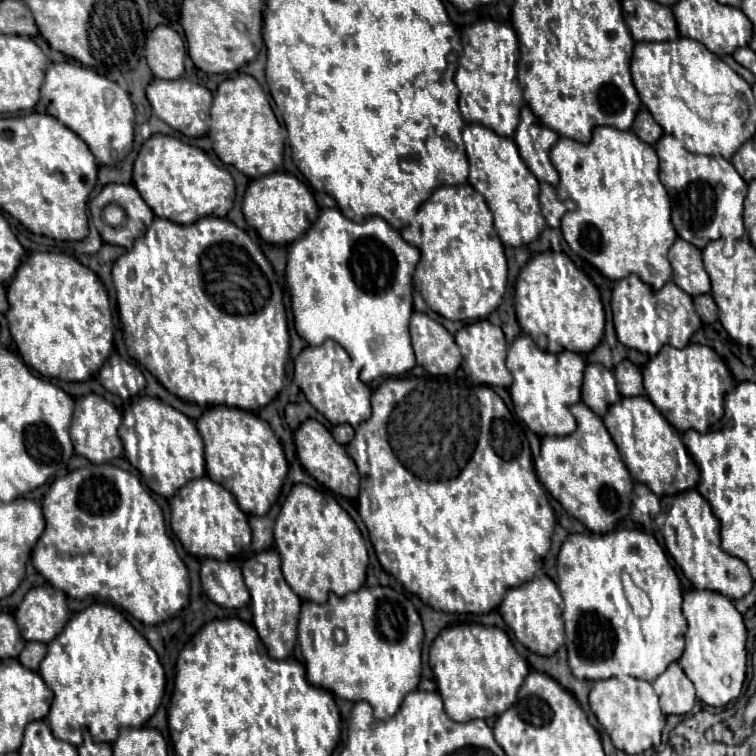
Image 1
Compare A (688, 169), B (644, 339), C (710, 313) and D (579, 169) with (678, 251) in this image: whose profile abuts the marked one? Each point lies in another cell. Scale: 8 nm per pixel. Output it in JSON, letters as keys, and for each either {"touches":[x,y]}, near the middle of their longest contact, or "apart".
{"A":{"touches":[689,242]},"B":{"touches":[682,289]},"C":{"touches":[701,293]},"D":{"touches":[668,259]}}

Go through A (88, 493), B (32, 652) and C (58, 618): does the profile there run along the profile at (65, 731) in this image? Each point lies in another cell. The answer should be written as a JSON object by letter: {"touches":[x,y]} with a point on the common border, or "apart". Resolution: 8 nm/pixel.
{"A":{"touches":[110,604]},"B":{"touches":[42,658]},"C":{"touches":[61,631]}}

